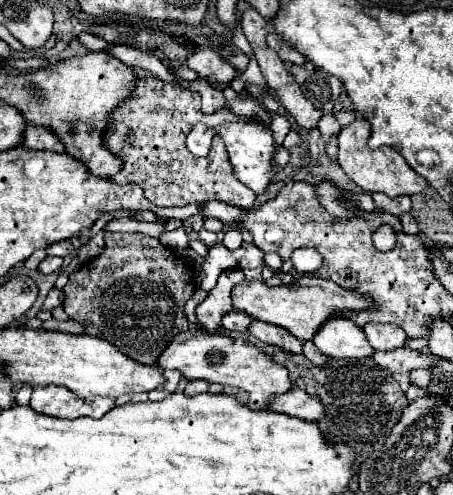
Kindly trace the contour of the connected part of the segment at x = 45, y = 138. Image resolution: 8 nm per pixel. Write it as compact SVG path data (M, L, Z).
M28 124L24 128L24 138L22 138L22 146L32 148L32 150L50 150L50 152L64 152L64 144L48 130L48 128L40 128L40 126L32 126Z

